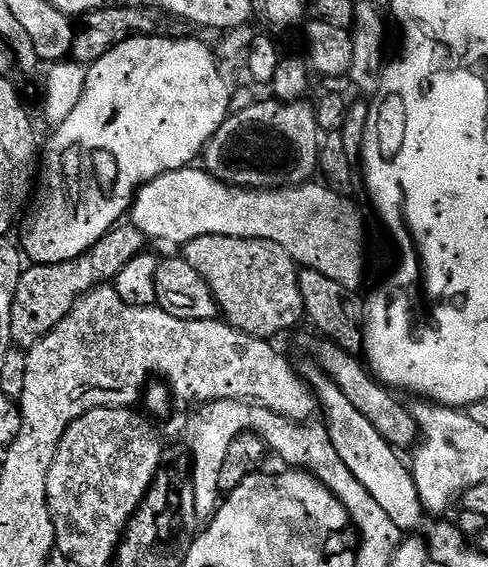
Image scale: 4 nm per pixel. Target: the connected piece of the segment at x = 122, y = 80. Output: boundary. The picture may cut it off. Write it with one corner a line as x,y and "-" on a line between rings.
155,35
153,37
133,37
132,39
128,39
124,43
120,43
116,47
112,47
112,51
108,51
108,55
104,55
104,59
100,59
95,63
95,65
89,66
86,70
86,82
84,83
84,95
80,95
80,103
76,103
75,109
72,111
72,115
68,115
68,119
64,119
64,123
60,123
53,130
54,133
50,137
50,142
45,142
44,152
40,157
40,172
36,178
36,192
32,197
32,204
28,209
28,217
30,213
30,222
27,223
26,226
23,224
21,226
22,229
22,245
20,244
20,249
23,254
33,264
36,265
59,265
60,263
64,263
65,261
71,261
72,259
76,259
81,255
84,251
88,251
96,242
98,242
105,233
110,232
111,229
114,228
115,225
119,224
129,214
130,206
134,204
134,195
138,192
139,189
142,188
143,185
148,184
152,179
156,179
160,175
164,175
165,173
171,173
172,171
176,171
177,169
185,169
187,167
193,166
195,164
194,161
203,156
204,150
206,148
207,143
212,139
212,135
216,135
216,131
221,127
222,124
226,121
228,116
228,107
230,101
231,90
226,85
224,79
221,78
221,71
219,69
218,58
216,56
215,50
213,48
206,46
202,41
189,41
186,37
161,37
161,35

